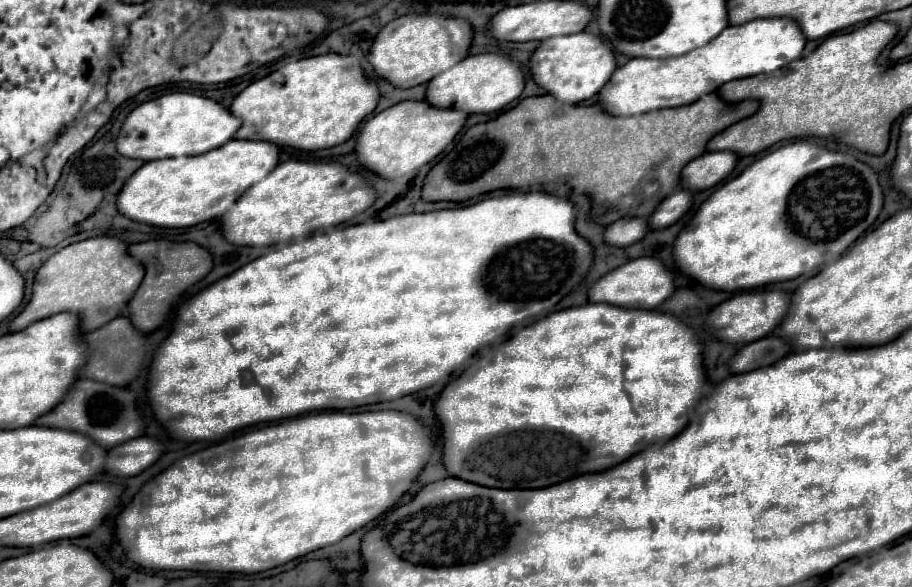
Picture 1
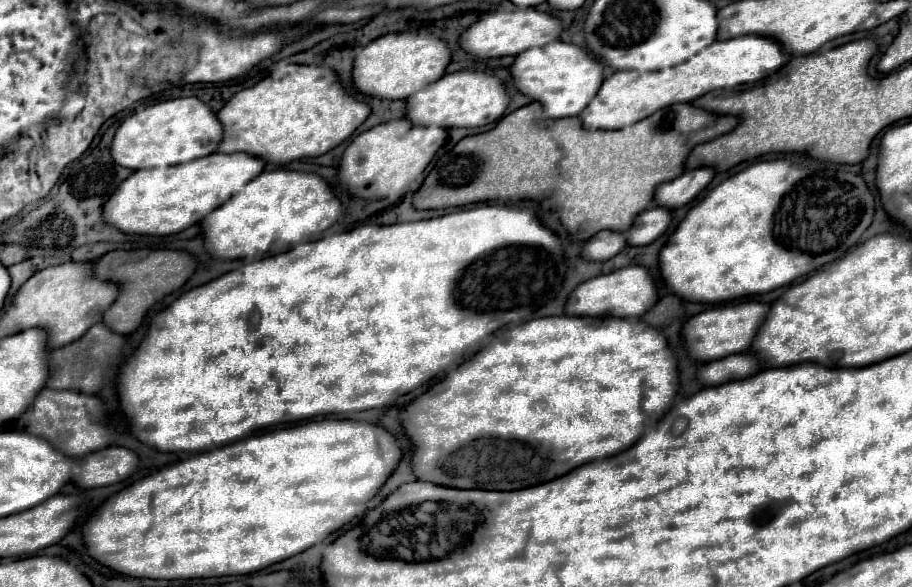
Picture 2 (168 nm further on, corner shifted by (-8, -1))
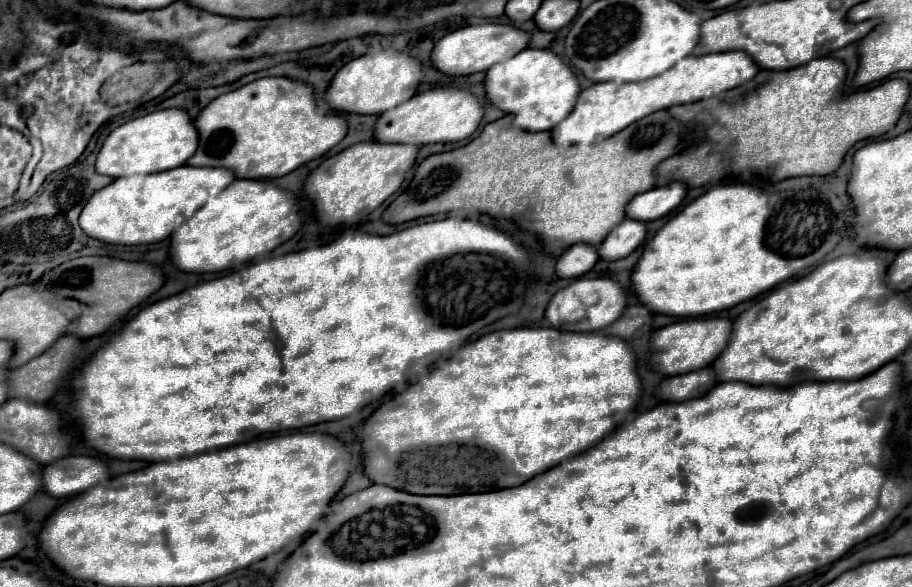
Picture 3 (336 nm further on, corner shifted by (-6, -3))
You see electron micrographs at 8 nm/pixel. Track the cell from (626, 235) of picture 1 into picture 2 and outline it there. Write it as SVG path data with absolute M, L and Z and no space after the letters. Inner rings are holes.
M599 231L595 237L591 237L583 249L583 255L593 261L607 261L615 257L619 251L623 251L627 245L627 237L619 231Z

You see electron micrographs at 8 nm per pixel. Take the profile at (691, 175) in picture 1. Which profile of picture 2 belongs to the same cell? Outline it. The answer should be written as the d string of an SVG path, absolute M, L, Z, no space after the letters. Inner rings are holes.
M699 167L689 169L681 177L667 181L657 189L657 205L669 205L669 209L677 209L693 201L715 177L715 167Z

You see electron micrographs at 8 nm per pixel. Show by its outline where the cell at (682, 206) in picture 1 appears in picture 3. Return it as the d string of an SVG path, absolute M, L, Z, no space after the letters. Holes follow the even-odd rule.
M625 219L617 227L613 227L611 235L607 235L607 239L599 245L597 249L599 259L605 259L605 261L623 259L637 249L643 237L645 237L645 223Z

